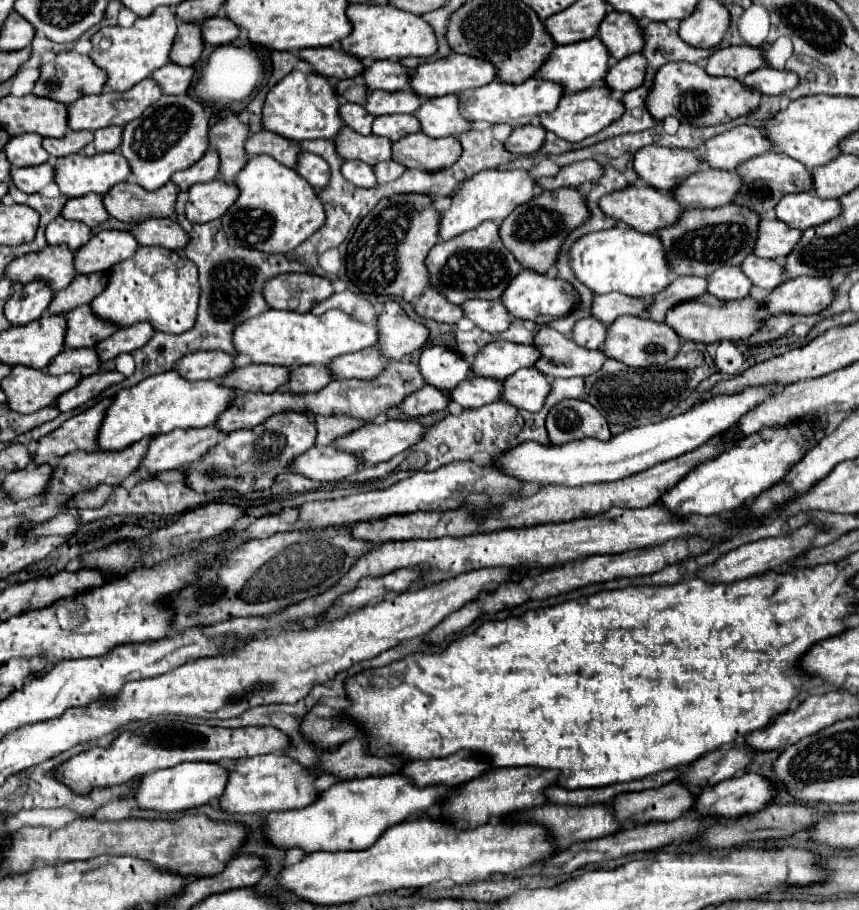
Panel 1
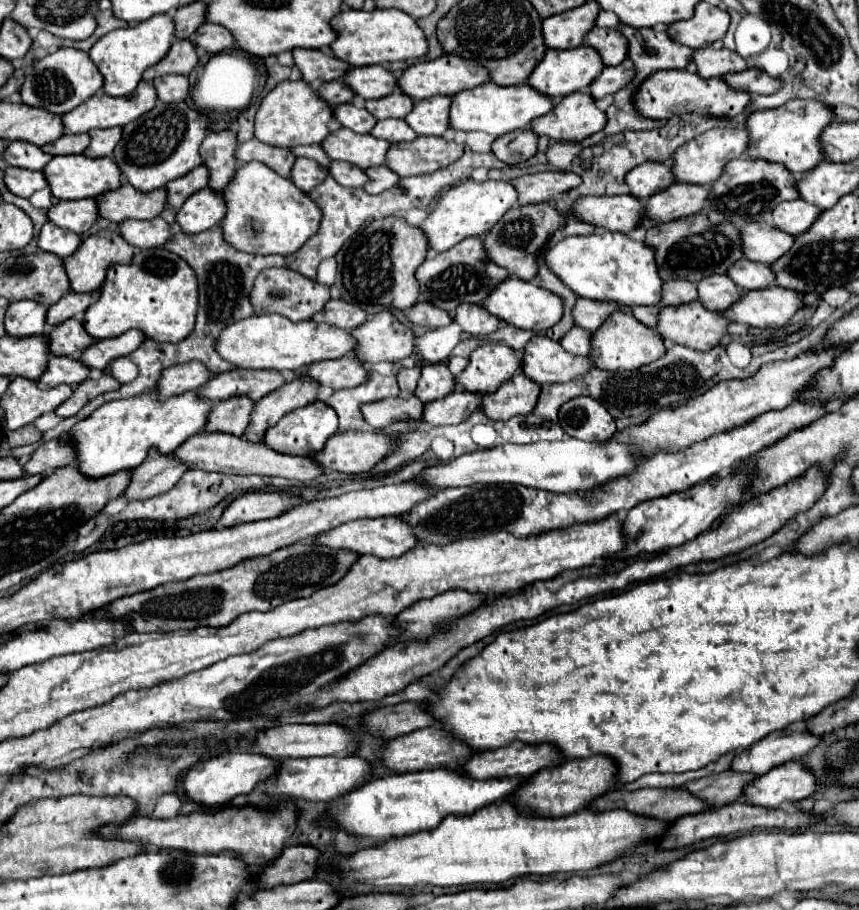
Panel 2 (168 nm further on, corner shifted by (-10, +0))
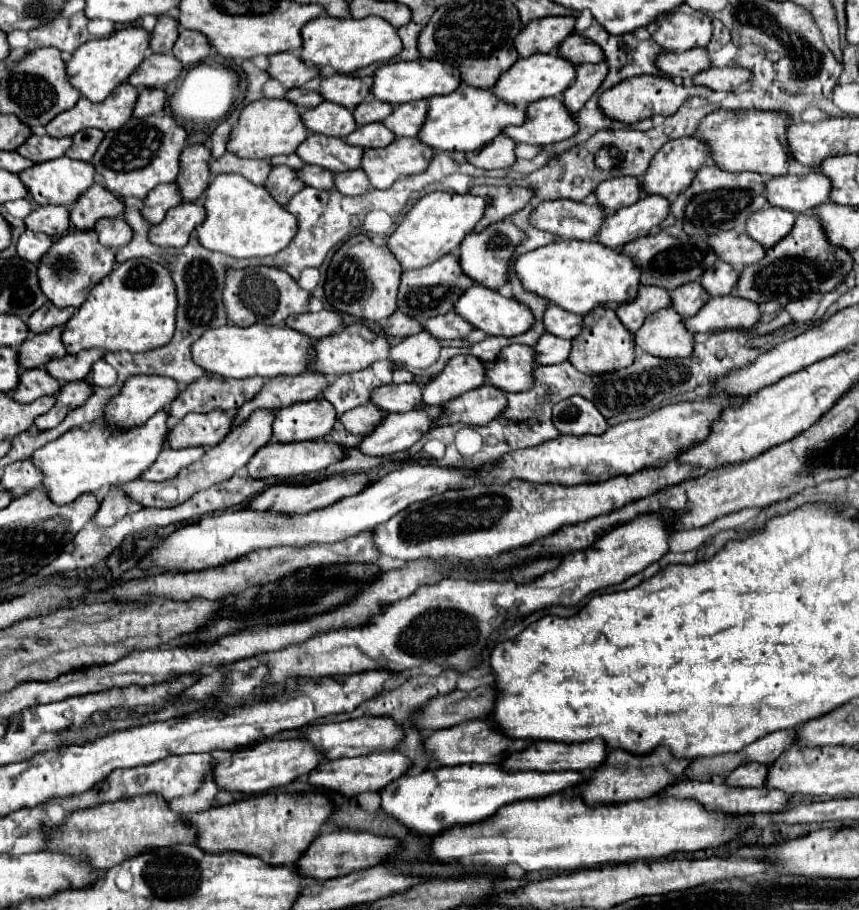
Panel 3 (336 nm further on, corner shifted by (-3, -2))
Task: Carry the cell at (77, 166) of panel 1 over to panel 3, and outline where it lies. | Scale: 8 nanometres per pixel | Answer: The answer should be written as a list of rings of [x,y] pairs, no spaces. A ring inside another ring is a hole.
[[[64,155],[52,161],[44,161],[40,165],[32,165],[30,169],[18,173],[18,177],[38,205],[72,205],[80,197],[80,193],[84,193],[94,183],[96,171],[92,163],[76,161]]]

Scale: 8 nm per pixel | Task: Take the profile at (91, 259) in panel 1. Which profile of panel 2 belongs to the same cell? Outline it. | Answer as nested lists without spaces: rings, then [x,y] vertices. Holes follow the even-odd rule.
[[[99,231],[83,239],[81,247],[65,259],[65,269],[71,281],[71,291],[87,293],[103,285],[107,269],[115,263],[129,263],[135,247],[127,245],[121,235],[113,231]]]

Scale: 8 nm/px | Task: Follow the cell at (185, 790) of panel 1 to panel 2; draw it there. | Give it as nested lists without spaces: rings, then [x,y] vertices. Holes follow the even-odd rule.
[[[225,753],[219,757],[211,757],[207,761],[199,761],[195,767],[191,767],[183,777],[183,791],[191,801],[199,805],[217,807],[229,803],[237,795],[251,793],[259,781],[265,781],[275,771],[277,771],[277,761],[269,757],[253,753]]]

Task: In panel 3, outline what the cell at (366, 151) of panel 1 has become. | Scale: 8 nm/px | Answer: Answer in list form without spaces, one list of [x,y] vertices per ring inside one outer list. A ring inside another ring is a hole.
[[[310,135],[296,149],[296,153],[308,165],[318,165],[332,173],[340,173],[340,171],[358,169],[364,149],[346,145],[344,139],[326,137],[326,135]]]

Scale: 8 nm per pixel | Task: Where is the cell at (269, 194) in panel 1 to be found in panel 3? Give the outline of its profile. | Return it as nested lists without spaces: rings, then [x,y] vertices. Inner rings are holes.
[[[214,175],[204,191],[202,205],[206,219],[196,227],[196,239],[208,251],[230,257],[266,257],[280,253],[296,235],[296,219],[264,187],[252,185],[242,175]]]

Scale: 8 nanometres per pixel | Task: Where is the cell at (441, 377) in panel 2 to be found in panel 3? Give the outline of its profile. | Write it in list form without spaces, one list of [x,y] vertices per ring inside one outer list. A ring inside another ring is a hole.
[[[404,383],[404,385],[380,385],[376,391],[372,391],[370,401],[386,413],[404,413],[414,409],[422,399],[422,389],[416,383]]]

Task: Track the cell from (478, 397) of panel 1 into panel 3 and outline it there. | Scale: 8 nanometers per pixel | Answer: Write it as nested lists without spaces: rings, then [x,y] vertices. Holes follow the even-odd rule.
[[[426,407],[422,411],[406,411],[406,413],[388,413],[384,417],[384,421],[380,423],[380,427],[376,431],[372,431],[370,435],[366,435],[360,443],[358,443],[358,451],[362,451],[364,455],[370,455],[370,457],[386,457],[386,455],[392,455],[392,453],[398,453],[398,451],[406,451],[410,449],[426,431],[430,431],[436,423],[436,419],[440,417],[440,407]]]

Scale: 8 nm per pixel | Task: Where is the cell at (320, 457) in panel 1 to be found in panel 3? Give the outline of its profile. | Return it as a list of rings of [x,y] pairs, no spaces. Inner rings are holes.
[[[164,447],[158,455],[158,459],[148,467],[142,475],[142,479],[148,481],[168,481],[172,479],[180,469],[192,465],[204,455],[202,447],[188,447],[188,449],[170,449]]]

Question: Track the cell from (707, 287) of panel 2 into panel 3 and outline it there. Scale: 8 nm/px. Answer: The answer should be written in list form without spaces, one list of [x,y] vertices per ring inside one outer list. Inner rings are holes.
[[[698,281],[686,283],[684,287],[676,287],[674,291],[670,291],[670,307],[686,319],[696,315],[700,307],[708,301],[708,297],[710,295],[704,291],[704,287]]]

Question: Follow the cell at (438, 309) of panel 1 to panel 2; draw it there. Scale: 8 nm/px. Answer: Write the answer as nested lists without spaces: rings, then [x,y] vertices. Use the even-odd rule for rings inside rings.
[[[427,301],[413,305],[407,315],[409,315],[413,325],[423,325],[423,327],[431,327],[431,329],[447,327],[453,323],[451,313],[447,313],[443,309],[435,309],[435,305],[429,305]]]

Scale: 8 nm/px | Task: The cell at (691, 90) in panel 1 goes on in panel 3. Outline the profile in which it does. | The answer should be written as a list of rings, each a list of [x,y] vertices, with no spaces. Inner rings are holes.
[[[640,75],[640,77],[632,77],[626,79],[624,83],[614,85],[612,89],[606,89],[600,99],[598,99],[598,107],[602,109],[602,113],[614,121],[632,125],[636,121],[648,119],[652,115],[674,115],[678,111],[678,107],[690,99],[690,97],[704,97],[710,95],[712,91],[708,87],[698,87],[698,85],[674,85],[672,79],[668,77],[660,77],[660,75]]]

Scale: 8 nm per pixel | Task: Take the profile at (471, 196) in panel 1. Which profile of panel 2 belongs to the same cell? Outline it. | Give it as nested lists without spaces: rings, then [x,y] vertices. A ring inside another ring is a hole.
[[[473,179],[459,183],[455,187],[451,187],[437,203],[437,207],[433,209],[433,213],[419,225],[427,239],[429,239],[429,247],[433,251],[447,251],[451,249],[455,243],[471,237],[471,235],[485,235],[487,229],[491,229],[491,225],[495,225],[495,221],[499,221],[499,217],[503,217],[503,213],[507,213],[507,209],[511,209],[517,203],[517,189],[511,181],[483,181],[477,183]]]

